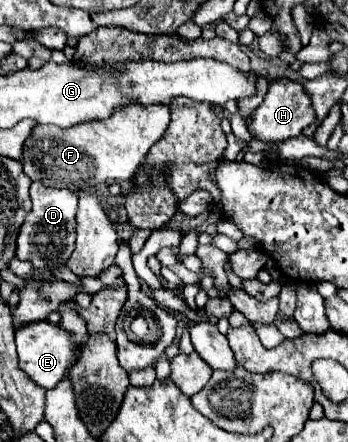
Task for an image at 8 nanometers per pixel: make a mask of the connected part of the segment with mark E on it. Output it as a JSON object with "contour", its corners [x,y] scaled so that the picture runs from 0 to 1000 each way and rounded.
{"contour":[[[138,724],[92,729],[80,738],[63,738],[46,747],[46,790],[57,833],[86,851],[92,864],[109,873],[144,882],[155,878],[178,855],[190,855],[201,828],[218,819],[218,778],[201,751],[172,742],[172,733],[149,733]]]}

